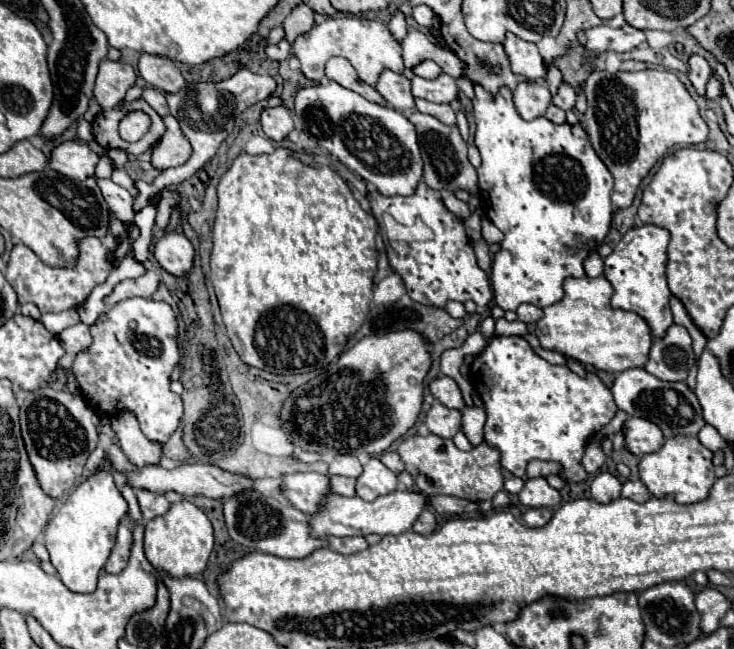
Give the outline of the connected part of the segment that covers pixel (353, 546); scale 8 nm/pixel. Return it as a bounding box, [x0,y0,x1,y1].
[330,535,368,555]

